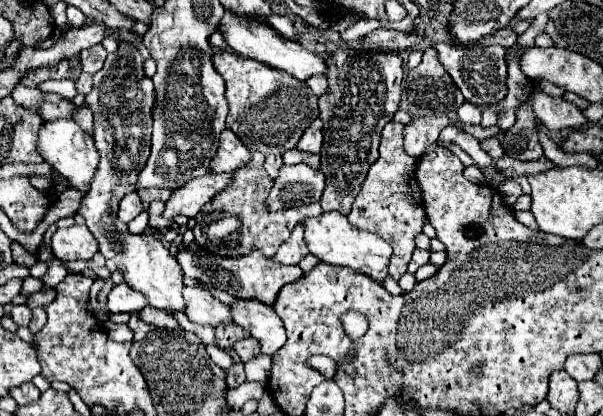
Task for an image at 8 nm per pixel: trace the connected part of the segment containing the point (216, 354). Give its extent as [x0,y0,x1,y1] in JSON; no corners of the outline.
[206,346,232,370]

